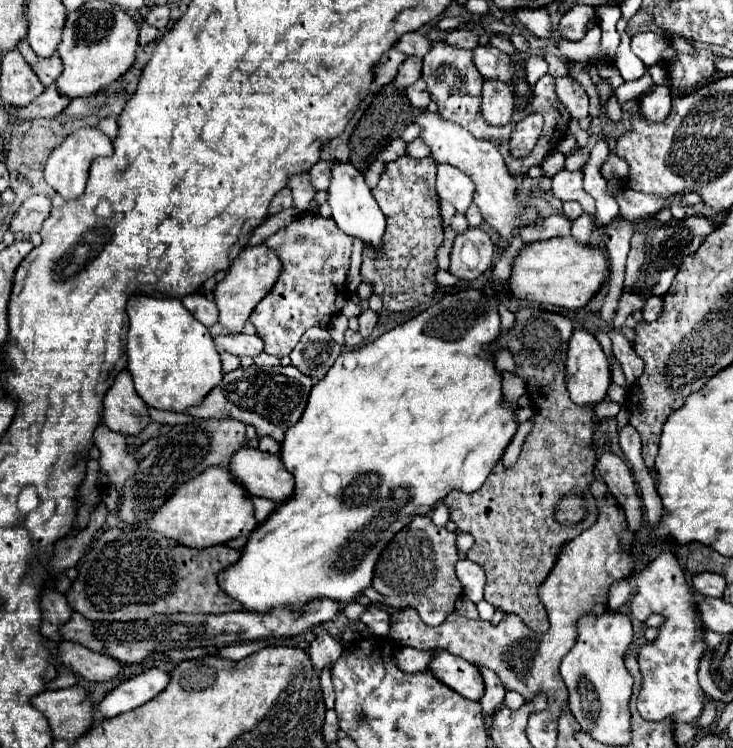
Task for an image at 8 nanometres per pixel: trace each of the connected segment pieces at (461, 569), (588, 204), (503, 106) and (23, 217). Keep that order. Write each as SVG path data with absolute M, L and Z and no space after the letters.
M468 558L460 560L456 564L456 576L464 588L464 594L472 602L480 602L484 598L484 586L486 586L486 574L484 568Z
M560 170L552 178L552 192L560 200L578 200L582 204L584 212L588 212L594 218L594 212L596 212L594 198L582 190L582 170L576 170L576 172Z
M486 80L482 88L482 116L488 124L506 126L516 108L514 88L500 80Z
M46 196L26 198L10 222L10 232L14 234L16 232L22 232L22 234L40 232L42 222L48 218L50 210L52 210L52 202Z

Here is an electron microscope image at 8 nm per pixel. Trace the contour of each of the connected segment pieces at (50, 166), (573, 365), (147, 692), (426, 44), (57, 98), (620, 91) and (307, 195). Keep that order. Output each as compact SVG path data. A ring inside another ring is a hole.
M80 128L74 134L70 134L48 158L46 162L46 170L44 170L44 178L46 182L64 198L64 200L76 200L78 196L82 196L86 180L88 180L88 170L94 158L98 156L112 156L112 140L100 132L98 128Z
M584 328L574 330L568 346L568 358L566 358L566 382L570 398L576 404L598 404L602 398L606 398L608 386L610 386L610 368L606 354L602 352L600 342Z
M158 668L144 670L142 674L122 680L114 690L110 690L104 696L104 700L98 704L98 710L106 718L124 714L158 696L168 686L168 682L170 682L170 674L166 670L158 670Z
M408 32L408 34L404 34L398 42L396 42L396 46L394 46L396 50L400 50L400 52L404 52L406 56L420 56L420 58L424 58L424 54L426 54L426 50L430 48L430 40L426 38L426 36L422 36L422 34L418 34L418 32Z
M48 86L40 98L36 98L36 102L30 102L28 106L16 108L16 116L20 120L42 120L42 118L54 118L56 114L60 114L64 110L64 106L68 106L70 98L62 96L56 86Z
M647 67L646 74L642 78L632 80L632 82L624 82L620 88L614 90L614 96L618 98L618 102L632 102L642 92L646 92L650 86L652 86L652 78L650 78L649 67Z
M294 174L288 178L288 188L292 190L292 198L294 198L294 208L300 212L308 210L308 204L314 198L314 188L308 182L308 176L304 174ZM306 180L306 182L304 182Z

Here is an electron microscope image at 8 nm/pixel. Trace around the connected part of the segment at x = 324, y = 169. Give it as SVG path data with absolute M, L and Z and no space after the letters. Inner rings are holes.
M326 160L316 162L310 170L308 170L310 182L316 190L326 190L328 188L328 180L330 180L330 164Z

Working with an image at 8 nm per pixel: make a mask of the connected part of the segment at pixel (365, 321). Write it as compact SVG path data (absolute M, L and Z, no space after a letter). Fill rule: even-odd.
M364 310L364 312L358 316L358 320L360 320L360 330L358 330L358 332L362 334L362 338L368 338L368 336L372 334L374 326L376 326L378 314L372 312L372 310Z

